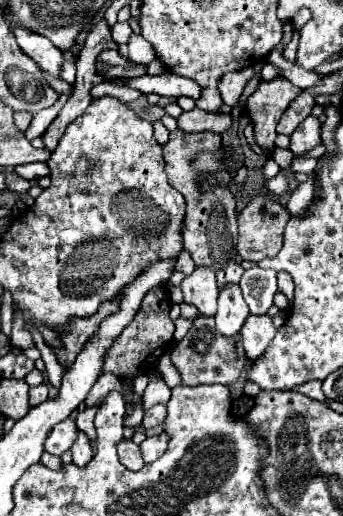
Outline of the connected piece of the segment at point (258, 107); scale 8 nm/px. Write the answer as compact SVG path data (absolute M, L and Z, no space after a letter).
M276 77L272 81L262 81L248 97L246 109L254 127L254 141L262 151L266 151L268 157L274 151L278 119L300 93L302 89L292 85L288 79Z

